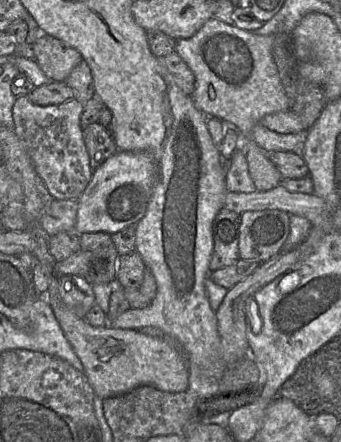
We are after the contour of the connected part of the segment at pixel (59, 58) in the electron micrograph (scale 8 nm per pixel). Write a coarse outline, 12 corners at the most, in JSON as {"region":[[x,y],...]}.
{"region":[[41,34],[34,60],[51,81],[66,81],[83,60],[76,49]]}

